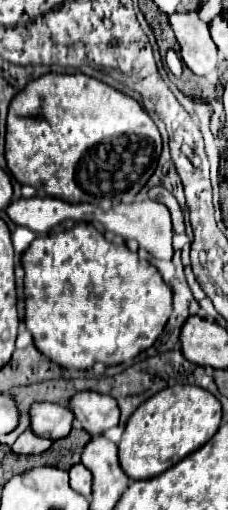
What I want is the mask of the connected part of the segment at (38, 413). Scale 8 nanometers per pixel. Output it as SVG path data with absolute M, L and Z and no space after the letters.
M31 404L29 428L43 438L57 440L69 434L73 424L73 412L59 404Z

